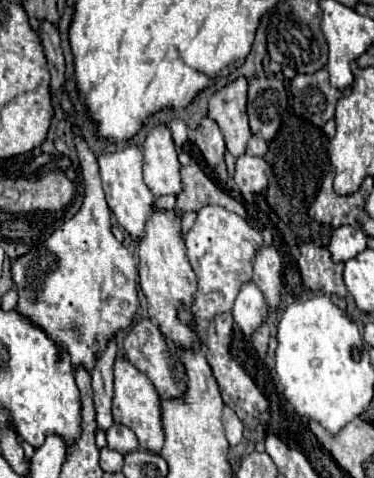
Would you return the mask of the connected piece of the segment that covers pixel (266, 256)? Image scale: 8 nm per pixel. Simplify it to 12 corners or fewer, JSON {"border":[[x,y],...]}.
{"border":[[260,245],[254,283],[266,303],[278,307],[282,261],[274,245]]}

